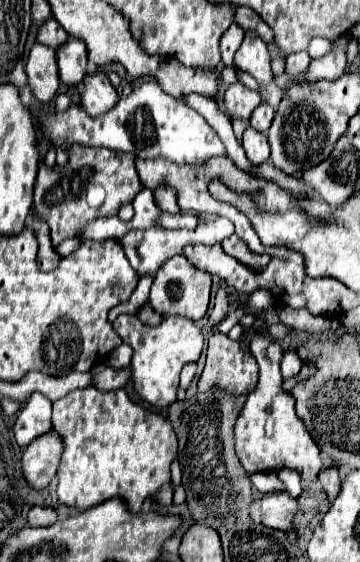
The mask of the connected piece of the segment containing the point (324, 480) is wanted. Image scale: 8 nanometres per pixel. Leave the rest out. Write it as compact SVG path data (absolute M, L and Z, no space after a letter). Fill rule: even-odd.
M326 469L326 473L322 471L318 479L320 479L320 483L324 485L324 489L326 489L326 493L328 493L328 499L330 499L330 503L332 503L334 497L338 495L338 489L340 489L340 477L338 477L336 469Z

